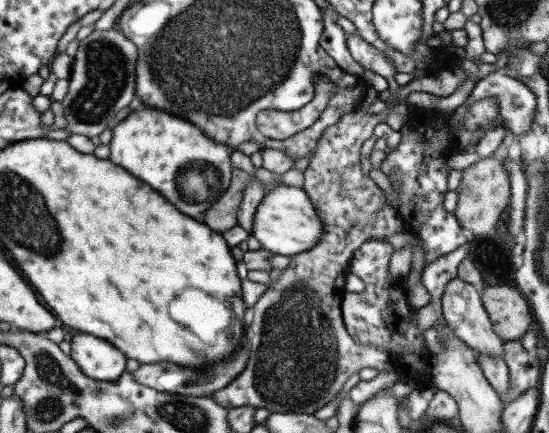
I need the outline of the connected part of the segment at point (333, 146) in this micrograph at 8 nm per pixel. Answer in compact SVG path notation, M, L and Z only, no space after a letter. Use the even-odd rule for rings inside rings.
M457 66L444 71L440 76L423 76L411 80L399 88L395 96L389 96L385 101L385 109L380 114L367 114L356 109L345 114L336 124L326 128L318 139L313 158L307 164L303 173L302 189L311 199L322 221L323 234L319 242L307 252L299 252L289 257L289 264L279 272L277 280L269 282L265 292L259 296L249 311L247 321L247 364L239 375L225 387L213 391L212 398L223 408L232 409L239 406L253 406L265 408L271 413L295 412L313 415L316 409L325 406L334 399L348 376L357 373L361 368L375 368L377 371L386 371L393 368L391 358L386 351L375 349L367 344L357 344L345 330L340 312L340 304L345 291L343 285L348 274L349 261L360 244L375 236L391 236L402 232L405 227L399 220L396 210L385 204L384 194L370 177L363 175L359 167L359 154L362 143L369 139L373 127L385 123L388 110L396 103L405 105L405 97L410 92L427 92L435 97L444 97L447 92L454 91L456 86L466 78L465 73Z

